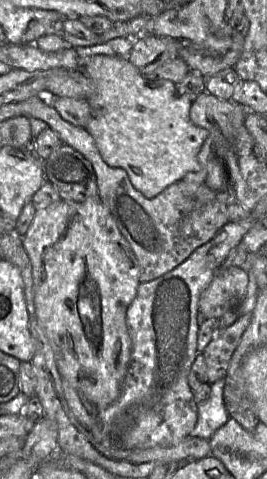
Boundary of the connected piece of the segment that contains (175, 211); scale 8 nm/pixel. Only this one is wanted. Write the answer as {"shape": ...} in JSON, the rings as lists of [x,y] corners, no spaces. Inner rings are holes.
{"shape":[[[42,96],[29,98],[33,101],[28,118],[39,119],[46,123],[61,139],[63,144],[72,147],[87,159],[94,170],[100,200],[109,209],[120,232],[128,241],[139,264],[139,282],[145,283],[163,276],[184,262],[198,247],[208,243],[228,222],[227,205],[221,201],[198,203],[184,194],[183,187],[174,183],[152,199],[145,198],[130,182],[128,174],[121,168],[109,166],[102,158],[94,138],[85,128],[74,126],[65,121],[51,105],[50,100]]]}

